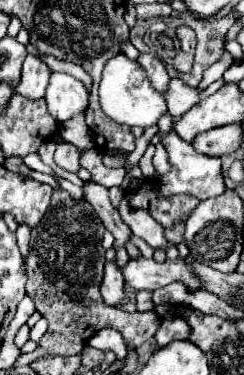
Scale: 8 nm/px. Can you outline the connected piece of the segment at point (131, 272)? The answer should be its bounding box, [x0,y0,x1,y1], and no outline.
[120,259,202,291]

